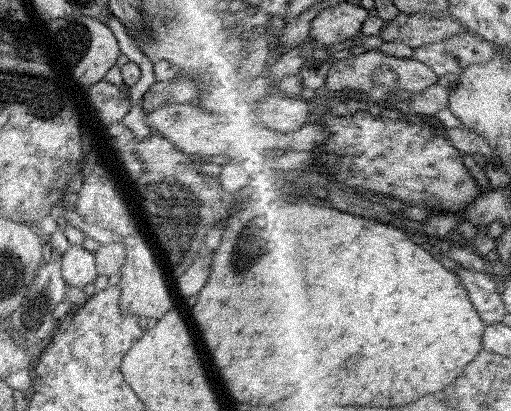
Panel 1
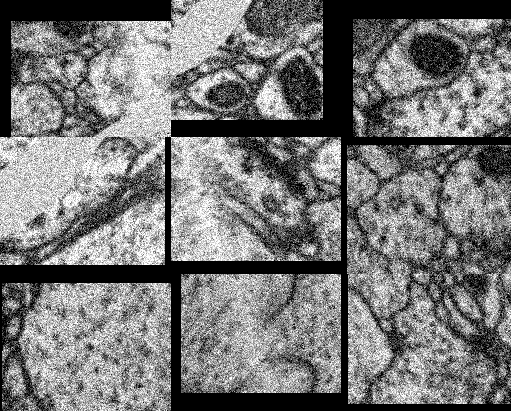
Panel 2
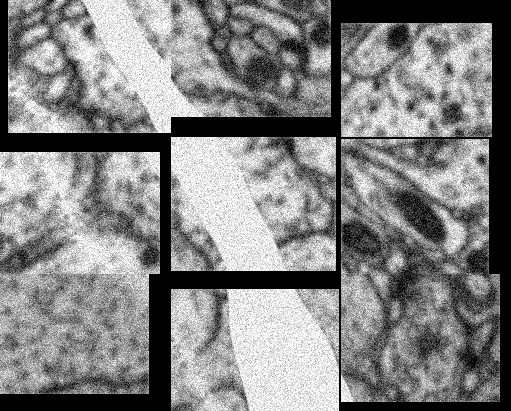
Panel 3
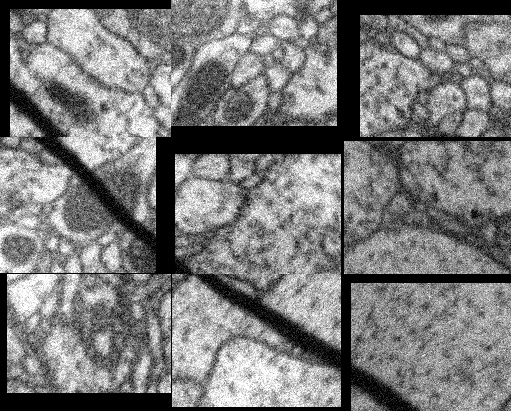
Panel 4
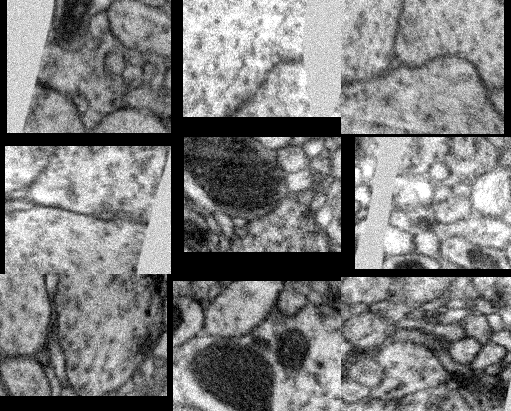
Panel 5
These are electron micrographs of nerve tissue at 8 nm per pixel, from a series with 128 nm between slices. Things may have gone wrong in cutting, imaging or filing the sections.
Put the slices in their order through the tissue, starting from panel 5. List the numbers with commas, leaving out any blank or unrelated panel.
5, 4, 3, 2, 1

